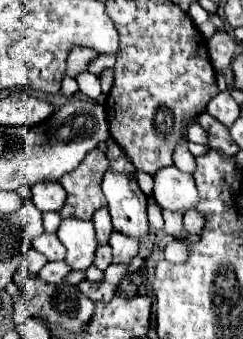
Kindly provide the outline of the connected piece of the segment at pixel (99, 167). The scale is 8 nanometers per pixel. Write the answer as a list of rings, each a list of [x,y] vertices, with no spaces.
[[[100,148],[90,150],[84,162],[72,170],[72,174],[64,174],[60,184],[64,186],[68,198],[64,208],[58,212],[62,218],[78,218],[92,220],[92,214],[106,206],[102,194],[102,176],[108,170],[108,160]]]

